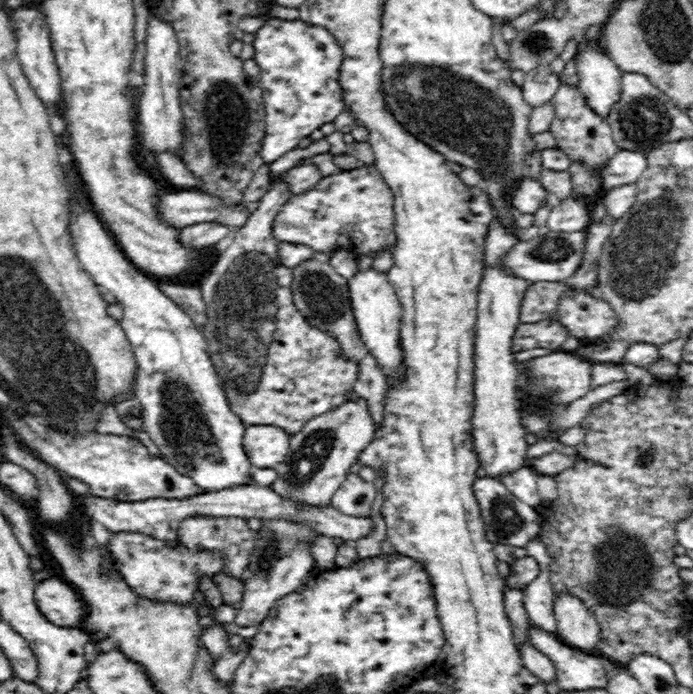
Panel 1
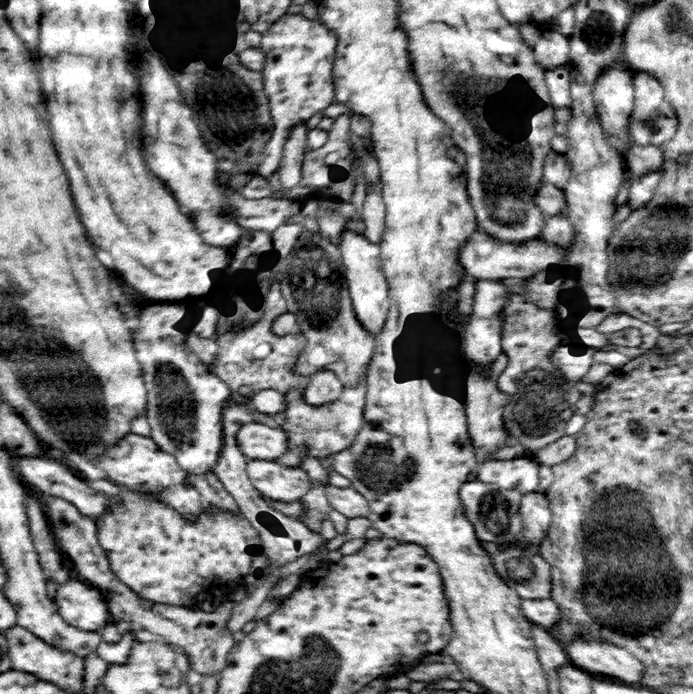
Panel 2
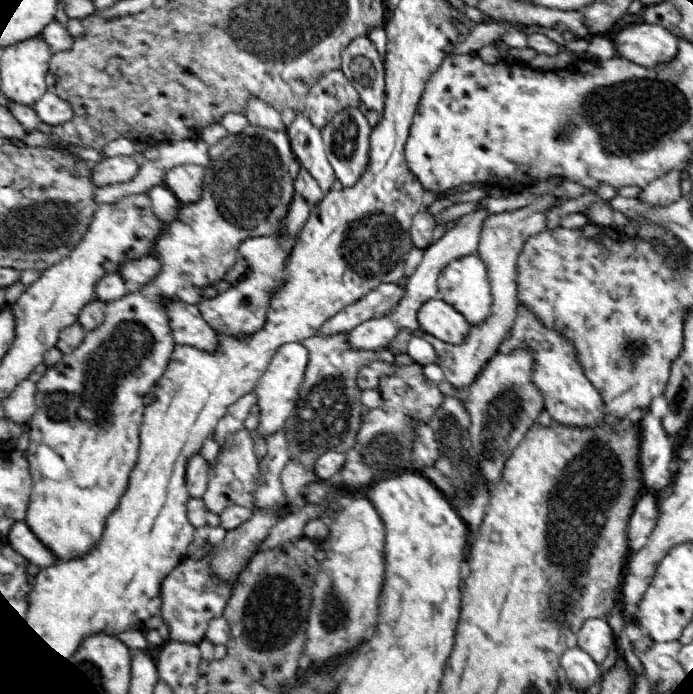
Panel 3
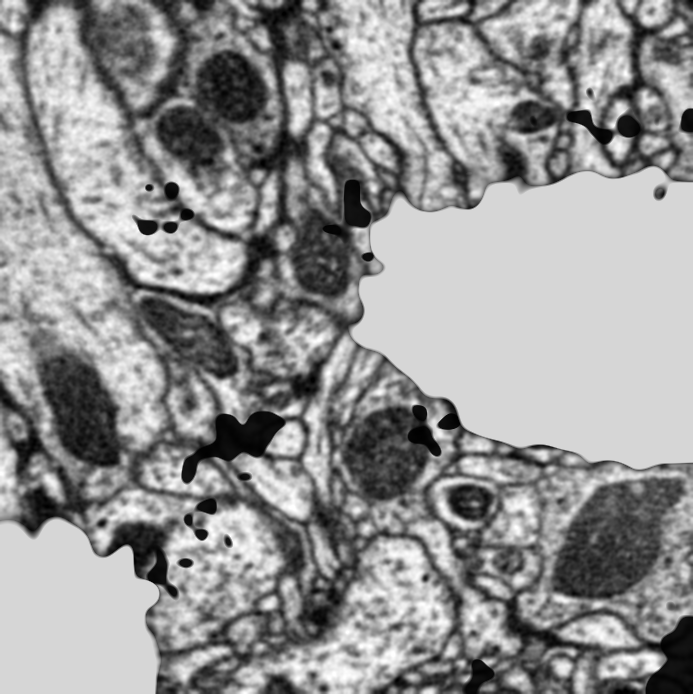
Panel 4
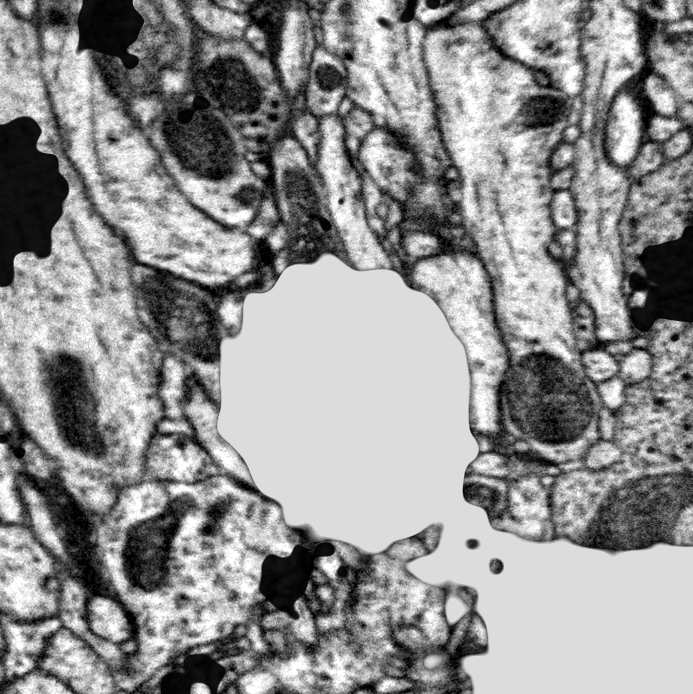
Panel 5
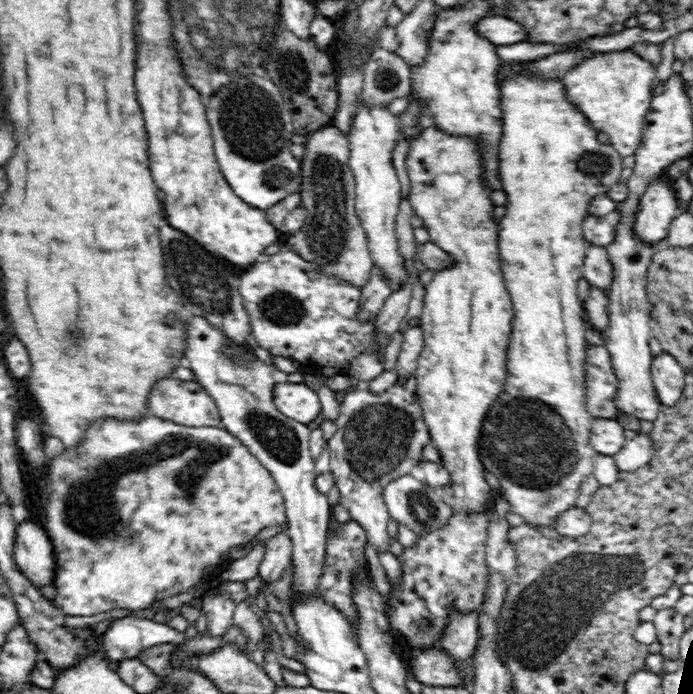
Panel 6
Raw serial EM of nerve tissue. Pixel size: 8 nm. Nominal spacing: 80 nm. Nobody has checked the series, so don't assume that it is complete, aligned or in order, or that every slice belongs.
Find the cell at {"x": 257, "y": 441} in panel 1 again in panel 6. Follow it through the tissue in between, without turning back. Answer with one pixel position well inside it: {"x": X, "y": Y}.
{"x": 299, "y": 402}

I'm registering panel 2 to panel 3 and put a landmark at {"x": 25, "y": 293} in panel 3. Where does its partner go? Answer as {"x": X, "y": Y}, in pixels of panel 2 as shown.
{"x": 622, "y": 182}

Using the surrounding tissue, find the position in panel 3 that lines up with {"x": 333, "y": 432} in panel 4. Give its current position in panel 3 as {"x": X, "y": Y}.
{"x": 394, "y": 294}

